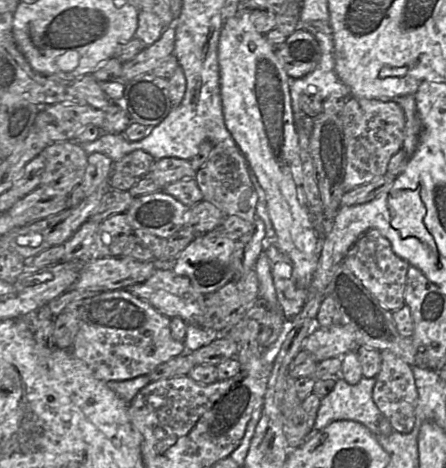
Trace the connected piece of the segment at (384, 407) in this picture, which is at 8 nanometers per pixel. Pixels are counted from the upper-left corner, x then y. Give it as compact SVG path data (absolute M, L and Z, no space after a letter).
M382 350L381 368L375 377L372 398L381 414L389 421L393 430L408 434L415 424L415 407L418 392L410 365L388 350Z

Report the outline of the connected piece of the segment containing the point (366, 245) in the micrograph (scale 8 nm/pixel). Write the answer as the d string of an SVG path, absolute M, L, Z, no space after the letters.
M370 229L362 234L348 250L343 263L385 309L394 312L405 305L404 292L410 264L394 253L389 240L379 230Z

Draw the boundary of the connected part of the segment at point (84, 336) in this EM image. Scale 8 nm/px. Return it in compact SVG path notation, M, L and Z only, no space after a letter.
M128 290L106 291L85 300L79 307L79 329L72 354L82 360L94 376L104 382L129 380L148 375L158 365L186 352L184 343L174 340L170 333L170 318L159 313L148 302Z

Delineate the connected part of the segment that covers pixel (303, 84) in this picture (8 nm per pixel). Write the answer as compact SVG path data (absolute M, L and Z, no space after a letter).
M303 17L299 18L298 27L309 31L317 40L321 49L321 59L317 67L302 78L291 79L290 98L297 131L303 128L303 119L300 116L300 97L304 93L325 100L329 96L351 97L350 89L345 85L335 71L334 40L325 35L321 29L321 22L316 22L315 28L305 25Z

